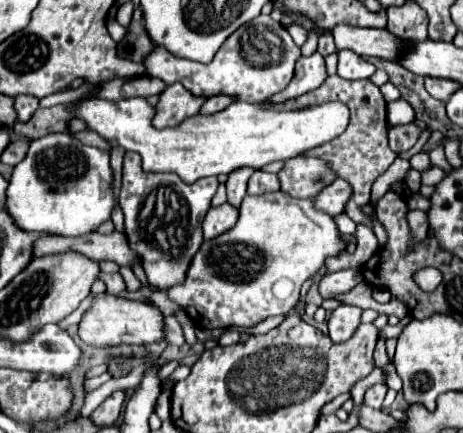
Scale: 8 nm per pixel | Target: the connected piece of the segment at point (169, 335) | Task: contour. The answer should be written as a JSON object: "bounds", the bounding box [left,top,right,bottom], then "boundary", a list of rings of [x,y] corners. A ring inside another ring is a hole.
{"bounds":[164,316,184,346],"boundary":[[[166,316],[164,318],[164,340],[168,344],[176,344],[176,346],[184,344],[182,328],[180,328],[180,324],[178,324],[178,320],[174,316]]]}

